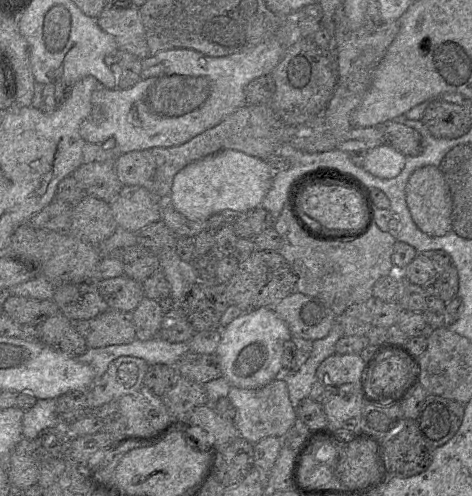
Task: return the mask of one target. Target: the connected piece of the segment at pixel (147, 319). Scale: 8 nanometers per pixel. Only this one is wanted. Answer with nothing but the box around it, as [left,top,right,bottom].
[132,297,163,341]

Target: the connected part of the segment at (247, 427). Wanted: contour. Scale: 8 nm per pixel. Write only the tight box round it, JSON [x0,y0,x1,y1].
[228,377,297,444]

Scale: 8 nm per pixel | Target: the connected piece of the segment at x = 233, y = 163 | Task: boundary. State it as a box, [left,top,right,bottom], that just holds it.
[162,149,271,221]

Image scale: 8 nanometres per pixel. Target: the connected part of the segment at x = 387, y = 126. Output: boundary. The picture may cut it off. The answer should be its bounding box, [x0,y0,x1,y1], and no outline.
[379,120,422,156]

